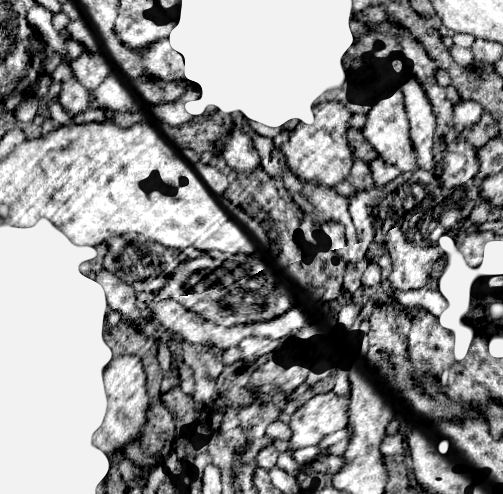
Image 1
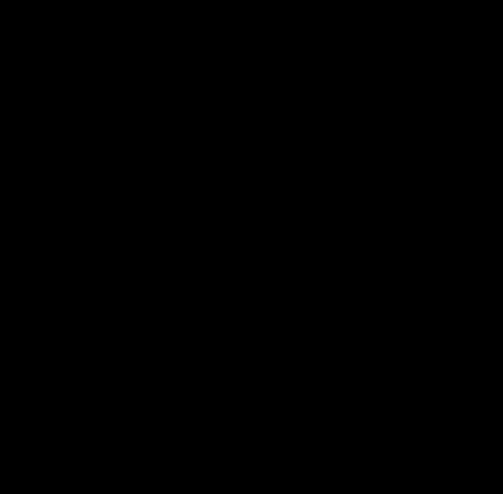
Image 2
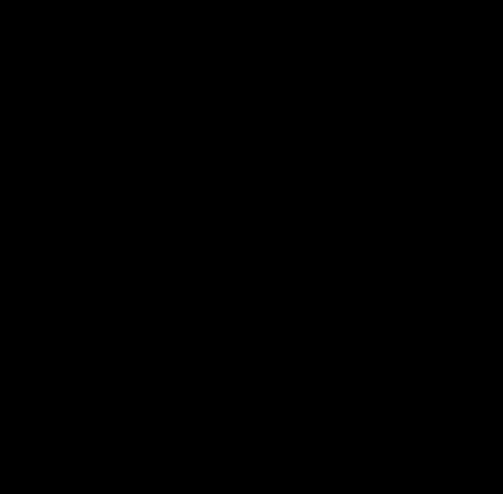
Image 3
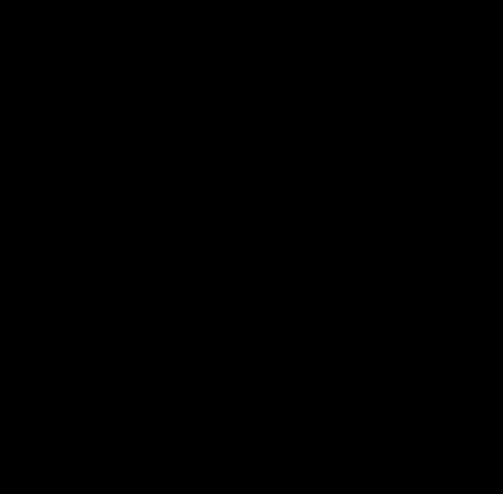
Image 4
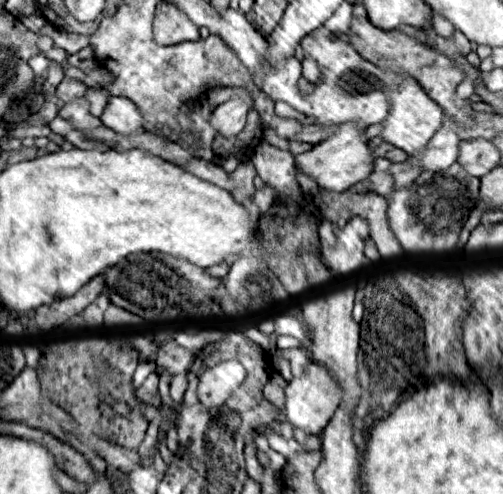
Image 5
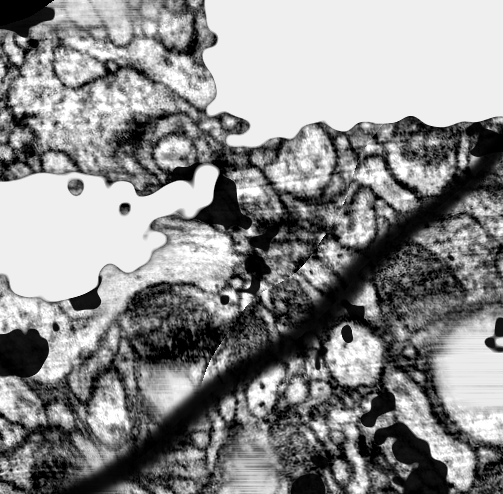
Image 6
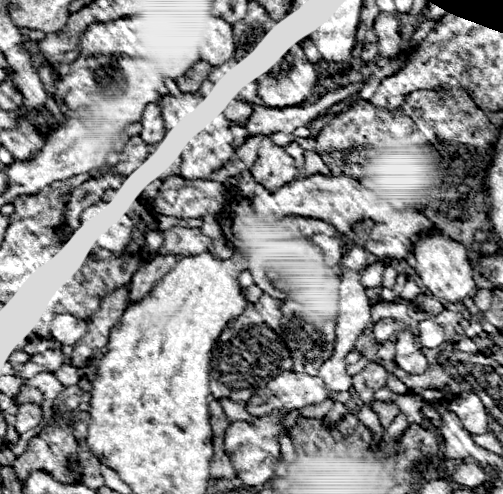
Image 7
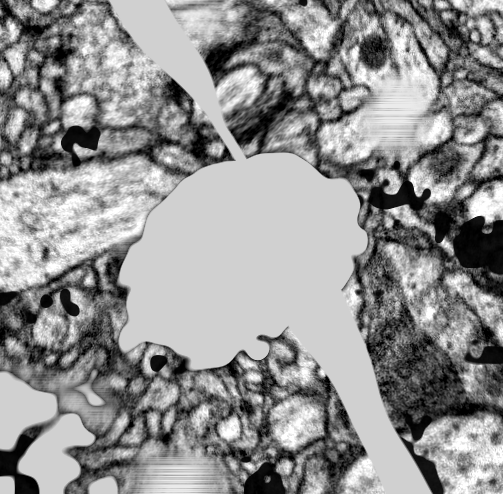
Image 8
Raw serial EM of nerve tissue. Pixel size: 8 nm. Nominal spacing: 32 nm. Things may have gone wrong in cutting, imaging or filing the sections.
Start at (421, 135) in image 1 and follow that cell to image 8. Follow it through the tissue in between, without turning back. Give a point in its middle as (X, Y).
(432, 131)

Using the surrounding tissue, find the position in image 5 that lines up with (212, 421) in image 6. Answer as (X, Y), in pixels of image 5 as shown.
(161, 396)

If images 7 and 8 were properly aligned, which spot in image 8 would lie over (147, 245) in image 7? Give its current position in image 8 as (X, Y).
(210, 145)

